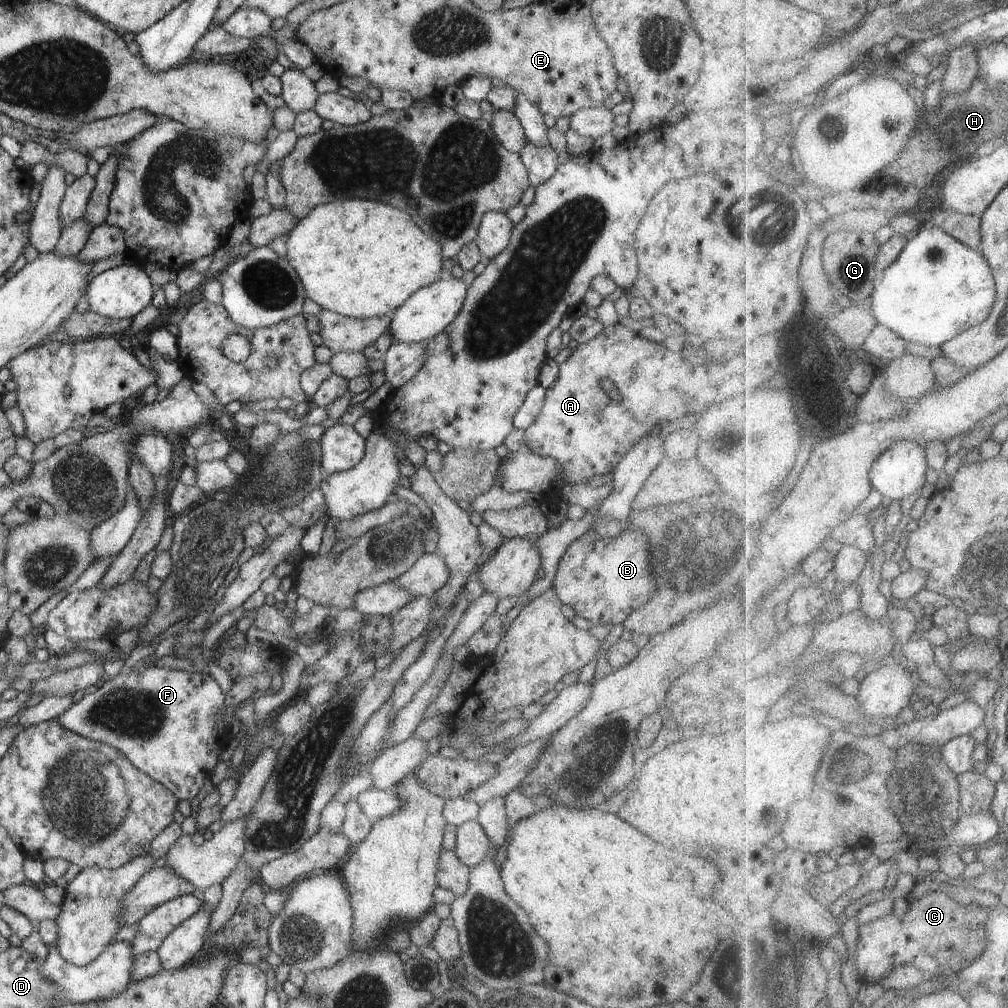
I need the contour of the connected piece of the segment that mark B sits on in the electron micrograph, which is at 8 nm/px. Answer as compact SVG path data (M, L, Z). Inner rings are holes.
M624 525L617 537L601 537L590 529L577 538L562 555L553 589L563 604L574 609L575 614L591 625L623 624L634 611L646 604L656 590L650 560L649 538L637 527Z

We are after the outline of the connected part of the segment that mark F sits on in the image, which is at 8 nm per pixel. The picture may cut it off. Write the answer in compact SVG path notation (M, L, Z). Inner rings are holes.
M139 664L130 672L106 677L102 686L94 687L90 693L85 691L57 719L68 731L124 753L140 772L169 788L178 802L191 801L204 786L206 778L213 775L220 753L233 739L232 732L224 723L225 698L225 692L209 674L155 666L142 667Z

